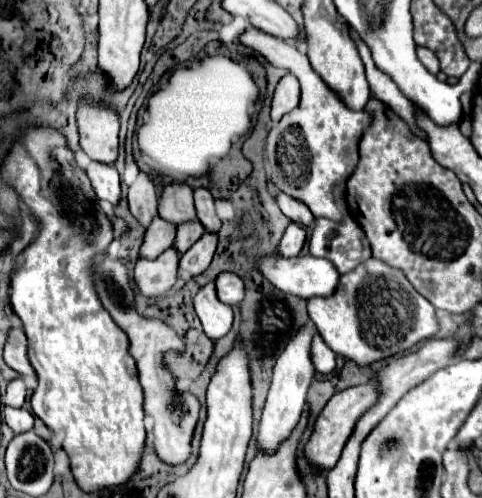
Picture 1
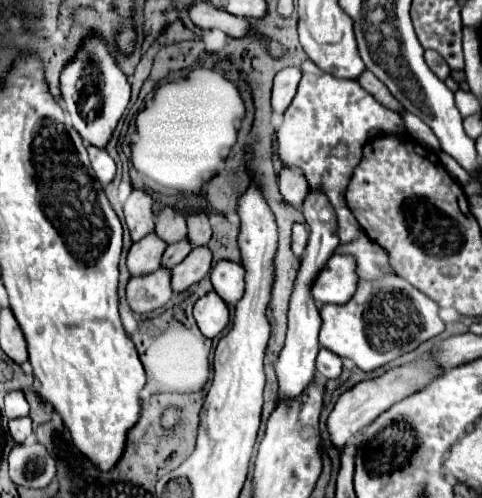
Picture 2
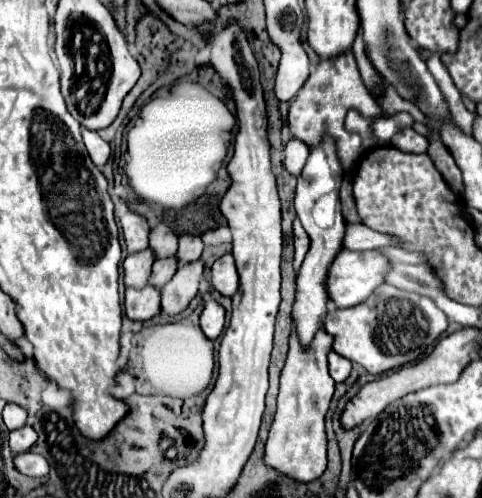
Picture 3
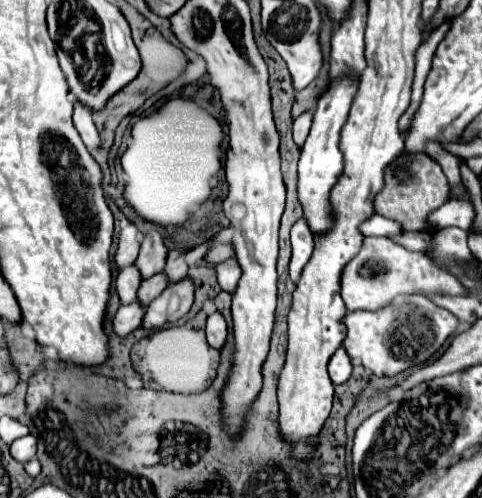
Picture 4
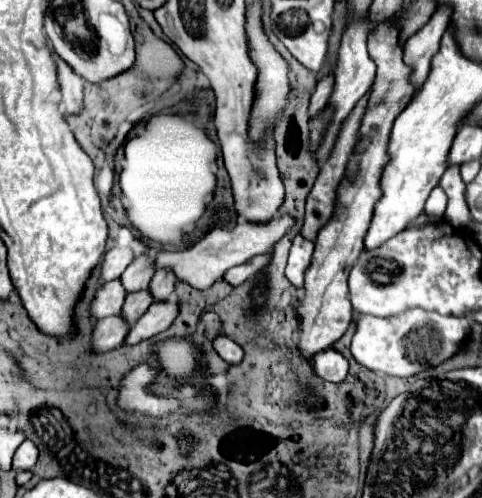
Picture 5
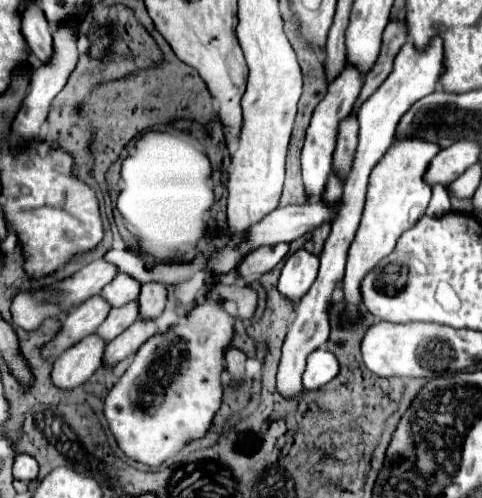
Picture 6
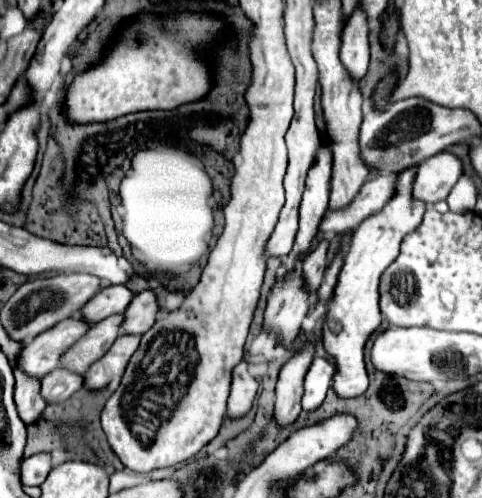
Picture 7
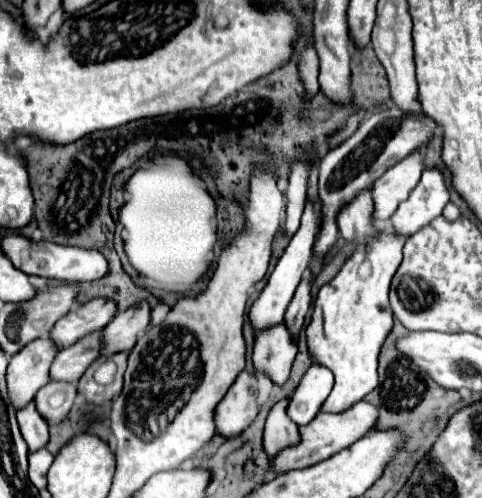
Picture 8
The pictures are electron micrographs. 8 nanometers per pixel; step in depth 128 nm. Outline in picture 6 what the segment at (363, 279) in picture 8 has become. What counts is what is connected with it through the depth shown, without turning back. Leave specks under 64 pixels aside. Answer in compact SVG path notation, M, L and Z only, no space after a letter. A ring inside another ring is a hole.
M396 138L388 148L388 152L380 158L376 168L372 170L362 222L350 246L346 276L342 280L344 300L348 304L348 310L344 312L344 320L358 318L360 280L364 278L364 274L372 270L384 256L388 256L394 250L396 240L402 236L402 232L412 228L412 224L416 224L416 220L420 220L420 216L426 212L426 206L432 196L432 188L424 182L424 172L440 150L442 148L438 144L426 144L426 140L422 138Z

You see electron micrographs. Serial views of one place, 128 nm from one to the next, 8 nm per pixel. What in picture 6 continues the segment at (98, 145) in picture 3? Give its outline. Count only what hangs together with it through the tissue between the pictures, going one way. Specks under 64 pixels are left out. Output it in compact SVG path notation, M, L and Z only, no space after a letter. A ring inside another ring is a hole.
M38 4L30 6L24 12L24 22L22 22L22 34L34 54L34 60L38 64L46 64L54 56L54 46L52 46L52 28L48 20L44 18L42 10Z

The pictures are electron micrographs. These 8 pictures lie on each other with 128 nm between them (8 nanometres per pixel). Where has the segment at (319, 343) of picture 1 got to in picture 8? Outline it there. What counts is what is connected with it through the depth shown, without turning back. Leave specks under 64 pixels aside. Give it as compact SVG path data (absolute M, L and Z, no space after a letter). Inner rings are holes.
M312 364L292 394L288 416L298 426L308 424L308 420L312 420L320 412L326 396L332 390L332 384L334 384L332 372L322 364Z

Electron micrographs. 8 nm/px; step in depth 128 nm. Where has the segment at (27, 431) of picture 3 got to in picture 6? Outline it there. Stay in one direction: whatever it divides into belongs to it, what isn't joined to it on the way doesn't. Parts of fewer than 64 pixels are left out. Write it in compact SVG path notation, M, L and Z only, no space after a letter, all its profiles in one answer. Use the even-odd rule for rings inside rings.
M16 454L14 458L14 478L22 482L30 482L38 476L38 464L30 454Z

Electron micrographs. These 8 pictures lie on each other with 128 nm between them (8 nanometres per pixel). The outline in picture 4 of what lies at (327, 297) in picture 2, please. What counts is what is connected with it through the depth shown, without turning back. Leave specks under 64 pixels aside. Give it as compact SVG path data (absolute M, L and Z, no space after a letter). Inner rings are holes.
M372 236L364 238L362 250L344 266L340 286L348 312L384 308L394 300L394 296L400 294L434 292L434 294L460 296L466 292L450 272L436 266L424 252L410 252L388 238L372 238Z

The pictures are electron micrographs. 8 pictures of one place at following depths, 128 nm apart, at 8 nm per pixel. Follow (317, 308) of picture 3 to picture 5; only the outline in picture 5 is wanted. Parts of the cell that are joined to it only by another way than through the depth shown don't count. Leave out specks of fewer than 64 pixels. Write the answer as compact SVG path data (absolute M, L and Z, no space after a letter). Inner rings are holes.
M366 14L364 20L356 20L356 22L350 22L348 28L344 30L342 34L342 44L340 44L340 54L338 54L338 66L334 70L334 90L328 98L328 108L332 108L332 116L330 116L330 122L322 134L322 140L318 142L316 150L314 150L314 156L312 160L316 164L328 160L328 156L332 154L332 148L336 144L336 138L340 134L340 126L342 126L342 120L348 118L348 114L352 112L352 108L358 104L358 100L370 90L372 82L374 82L374 76L376 76L376 66L372 64L370 56L368 56L368 48L366 48L366 40L368 40L368 34L370 34L370 14Z

